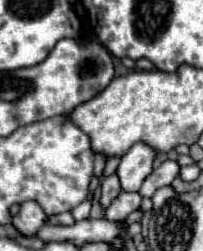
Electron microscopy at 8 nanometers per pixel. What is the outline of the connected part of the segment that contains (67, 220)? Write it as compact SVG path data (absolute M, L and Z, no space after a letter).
M62 212L62 214L52 214L52 216L46 216L46 224L72 226L72 224L74 224L74 216L72 216L70 212Z

